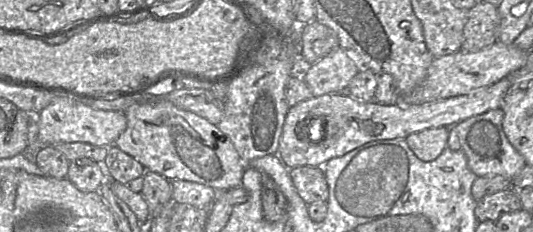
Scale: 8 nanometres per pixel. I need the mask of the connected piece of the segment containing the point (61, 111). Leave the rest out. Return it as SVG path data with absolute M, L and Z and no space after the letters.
M55 94L51 103L39 115L39 130L35 140L36 151L57 143L82 142L95 146L112 146L127 126L124 112L96 110L81 100L67 95Z

